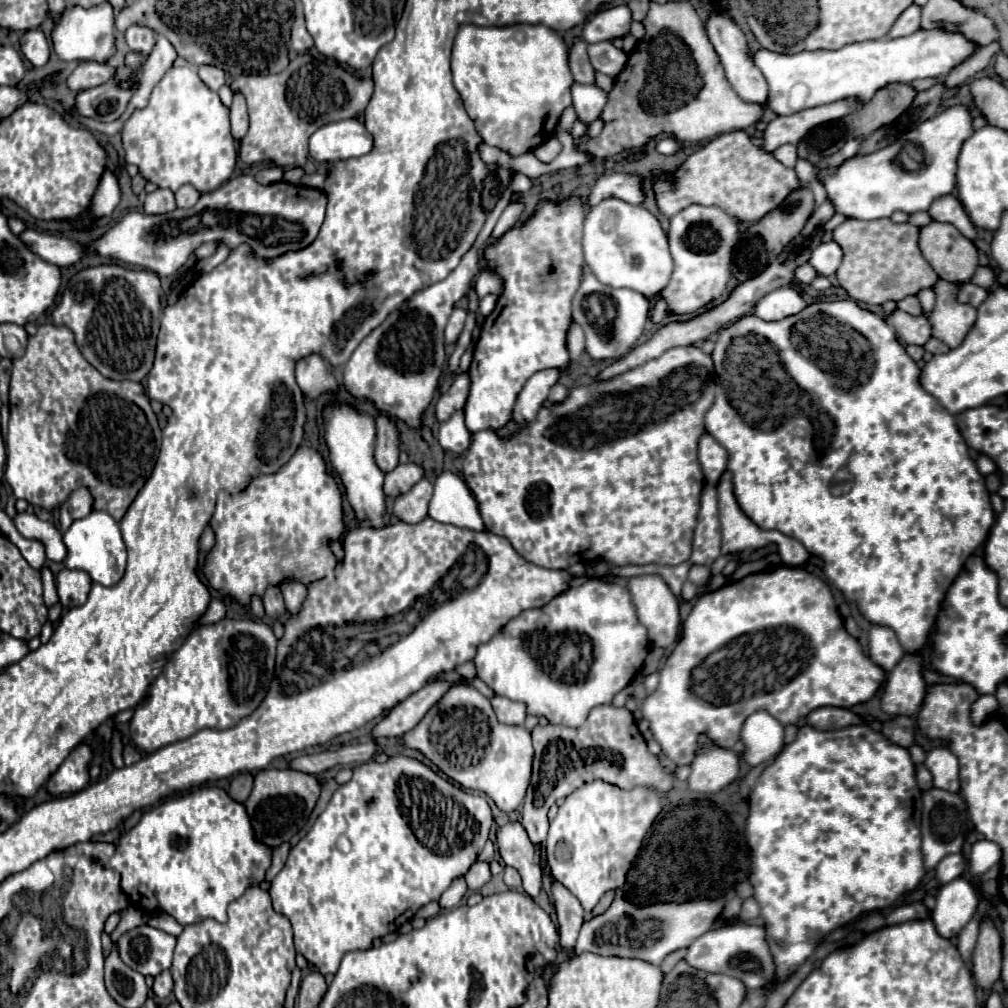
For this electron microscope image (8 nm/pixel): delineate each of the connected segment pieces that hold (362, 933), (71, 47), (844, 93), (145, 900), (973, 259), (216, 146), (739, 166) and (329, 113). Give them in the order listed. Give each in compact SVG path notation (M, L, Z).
M399 755L399 757L391 757L383 765L375 763L375 761L357 765L357 767L353 767L353 777L333 793L329 805L325 807L325 811L315 819L313 826L305 837L289 851L289 857L287 857L283 869L271 881L269 893L271 893L271 899L273 899L273 909L277 913L285 915L291 921L293 933L295 933L295 949L297 949L297 953L301 953L309 963L313 963L319 969L321 975L337 973L339 963L341 963L345 953L359 951L359 949L371 949L375 939L379 939L379 937L383 937L387 933L399 931L399 927L403 923L407 923L423 905L427 905L429 901L439 901L439 897L451 885L451 881L465 875L469 871L469 867L475 863L479 851L483 849L483 845L485 845L485 841L489 837L491 825L493 825L491 807L483 797L467 793L467 791L455 787L449 779L437 775L429 765L425 765L425 763L421 763L421 761L413 759L413 757Z
M105 1L91 9L67 7L61 21L53 29L53 49L63 61L97 61L105 63L115 53L115 23L113 9Z
M931 29L931 31L915 31L907 37L897 39L875 39L875 41L861 41L845 45L837 51L801 51L795 55L787 53L775 53L769 49L759 49L753 53L753 63L759 67L759 71L765 75L769 83L769 107L777 115L791 115L803 109L827 105L845 97L857 97L859 103L869 101L869 97L875 95L877 89L889 85L889 83L911 83L913 79L923 77L945 77L951 73L953 67L963 63L975 53L975 45L971 41L965 41L961 33L949 33L945 29Z
M211 785L197 787L181 795L171 795L165 801L145 809L139 823L129 833L121 835L117 851L111 857L111 865L121 873L121 889L129 895L133 907L147 913L165 911L181 925L201 919L225 923L225 909L229 901L235 901L247 887L253 887L265 879L265 871L271 865L271 849L257 845L245 807L233 801L223 789Z
M931 221L925 227L919 227L919 249L923 253L923 257L929 261L929 265L935 269L935 273L945 279L945 281L953 281L953 283L969 283L971 275L975 273L979 259L977 259L977 247L973 245L973 241L969 241L967 237L963 237L957 227L953 227L951 223L939 223L939 221Z
M173 67L151 91L149 103L143 109L135 109L121 129L125 161L139 167L139 175L157 187L177 191L181 185L191 183L199 193L207 193L223 185L237 163L235 141L229 131L229 109L221 103L219 95L211 91L197 75L195 67Z
M731 131L715 137L703 149L693 153L675 175L675 185L669 185L667 181L655 183L655 197L659 209L667 217L699 203L715 205L741 223L755 223L781 205L791 191L801 187L803 183L797 179L795 169L785 167L773 153L755 145L745 131Z
M297 55L293 59L293 69L289 67L277 75L241 75L231 83L231 91L243 93L251 119L249 131L239 147L239 157L249 165L273 161L279 167L287 167L307 161L309 135L321 125L359 117L373 95L373 81L355 79L345 69L331 67L311 55Z

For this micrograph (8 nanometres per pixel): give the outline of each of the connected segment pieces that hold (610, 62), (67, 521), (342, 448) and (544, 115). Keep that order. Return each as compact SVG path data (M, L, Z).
M611 41L591 43L587 45L587 53L589 53L593 69L609 77L617 77L627 63L627 55L621 49L617 49Z
M77 489L71 493L71 497L67 499L67 503L59 509L59 527L65 531L69 529L69 525L81 517L87 517L93 509L93 497L89 495L87 489Z
M325 407L325 441L329 447L329 457L339 473L347 499L355 511L359 525L365 527L385 527L389 525L387 497L383 493L383 471L373 461L375 447L375 421L369 415L357 413L353 407Z
M543 23L509 27L461 25L453 43L451 71L467 115L473 119L483 141L511 155L523 155L547 141L557 127L563 109L571 105L571 85L575 79L569 69L569 47L555 29Z

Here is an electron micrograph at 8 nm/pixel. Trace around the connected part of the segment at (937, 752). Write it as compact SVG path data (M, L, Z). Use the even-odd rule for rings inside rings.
M935 747L925 759L925 767L933 775L933 787L959 793L959 763L947 747Z

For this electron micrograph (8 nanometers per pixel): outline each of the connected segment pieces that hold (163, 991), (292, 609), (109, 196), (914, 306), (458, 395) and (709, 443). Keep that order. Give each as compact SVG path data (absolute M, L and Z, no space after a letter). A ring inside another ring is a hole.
M167 969L167 979L155 979L153 983L153 991L159 999L165 999L167 995L171 995L173 991L173 979L171 979L171 971Z
M285 581L281 585L281 593L283 593L283 599L285 599L285 607L291 615L297 615L301 611L301 605L307 597L307 587L303 583L291 583L291 581Z
M105 169L105 173L101 175L101 181L97 185L97 191L91 199L91 211L97 217L111 215L113 209L117 207L119 199L121 199L121 191L119 191L119 185L117 185L117 177L109 169Z
M909 295L909 297L903 297L901 301L897 301L897 307L911 313L911 315L921 315L921 305L919 305L919 299L917 295Z
M461 373L461 375L455 377L453 385L439 397L439 401L437 401L437 419L445 421L455 411L463 409L465 401L467 401L467 395L469 395L469 375Z
M705 433L699 441L699 463L703 467L703 473L709 485L713 487L717 485L719 477L727 469L727 459L729 459L729 453L721 451L721 445L709 433Z

